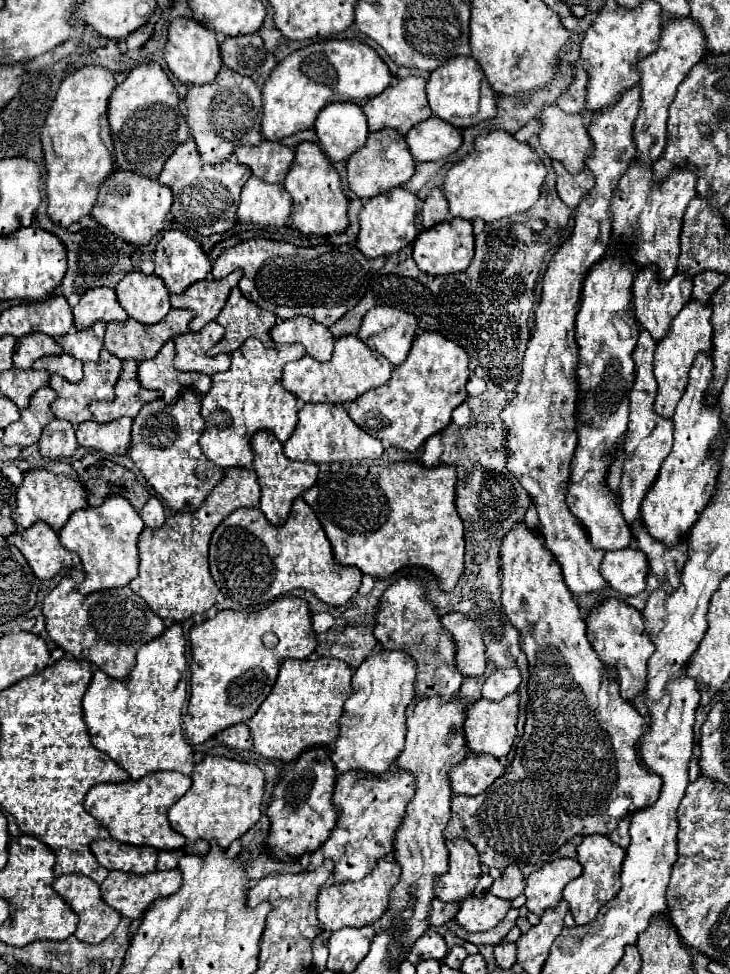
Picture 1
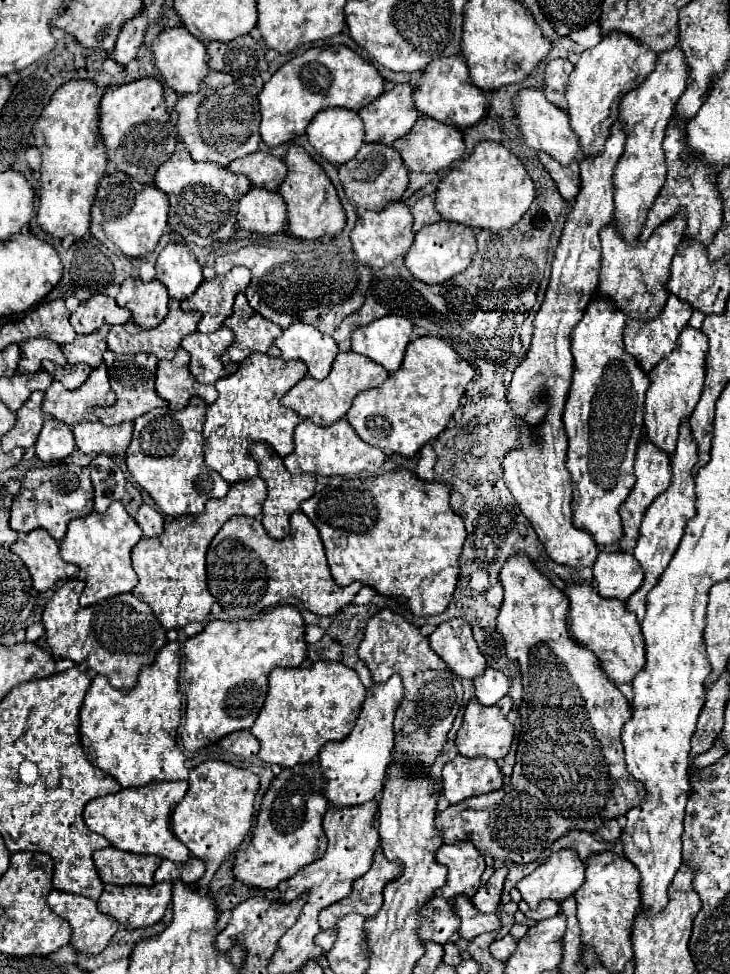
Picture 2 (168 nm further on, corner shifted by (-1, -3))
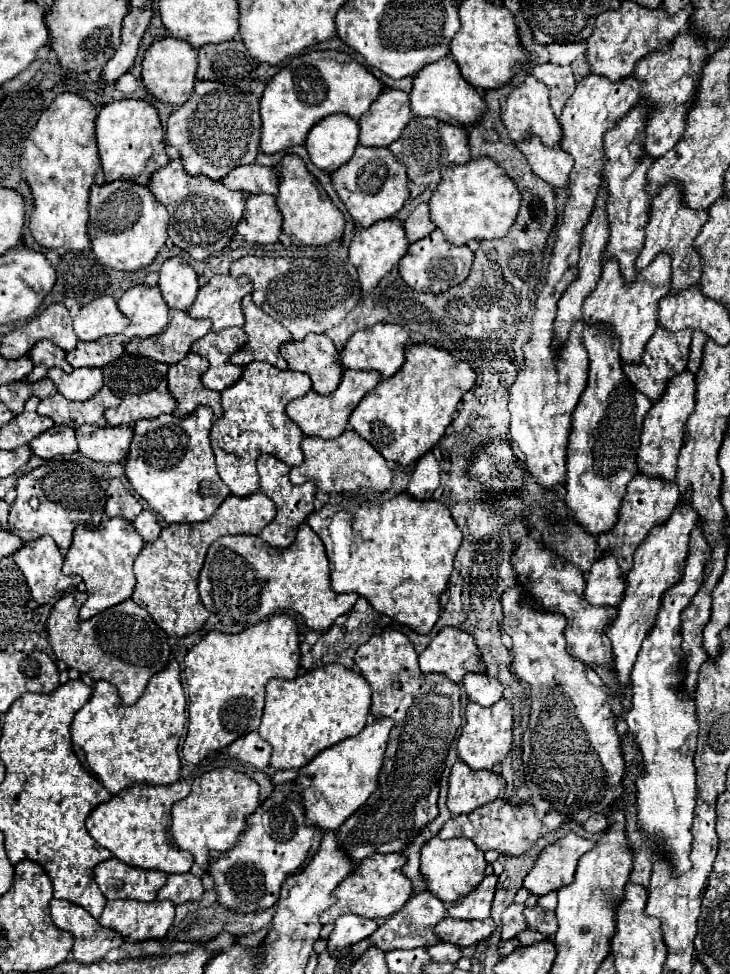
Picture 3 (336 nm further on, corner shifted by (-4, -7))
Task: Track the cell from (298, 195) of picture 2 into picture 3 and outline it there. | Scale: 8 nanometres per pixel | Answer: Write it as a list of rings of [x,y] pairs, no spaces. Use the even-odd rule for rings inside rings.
[[[286,154],[278,164],[278,178],[280,178],[280,192],[276,196],[276,204],[284,218],[284,232],[298,246],[324,246],[332,240],[342,238],[344,234],[344,214],[332,204],[330,196],[322,188],[322,184],[308,172],[306,164],[296,154]]]

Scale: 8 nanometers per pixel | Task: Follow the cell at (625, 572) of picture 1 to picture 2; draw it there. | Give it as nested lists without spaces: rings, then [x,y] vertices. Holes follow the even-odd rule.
[[[601,552],[593,564],[593,580],[603,598],[627,600],[641,586],[643,572],[627,552]]]

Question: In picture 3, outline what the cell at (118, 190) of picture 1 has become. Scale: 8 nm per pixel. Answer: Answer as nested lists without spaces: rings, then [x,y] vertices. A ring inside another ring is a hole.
[[[114,180],[90,190],[90,220],[88,234],[92,252],[106,266],[116,270],[138,270],[152,264],[168,238],[168,210],[160,204],[148,186],[130,180]]]

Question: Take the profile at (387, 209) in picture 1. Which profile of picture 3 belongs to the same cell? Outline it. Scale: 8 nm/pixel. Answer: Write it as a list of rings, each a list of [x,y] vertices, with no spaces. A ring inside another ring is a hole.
[[[398,218],[380,220],[368,228],[360,228],[350,244],[350,262],[358,270],[358,282],[362,292],[372,292],[374,286],[400,262],[400,258],[408,252],[410,242],[404,232],[404,222]]]

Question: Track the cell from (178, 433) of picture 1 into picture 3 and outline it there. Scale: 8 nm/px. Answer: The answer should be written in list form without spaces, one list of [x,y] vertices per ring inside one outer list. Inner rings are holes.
[[[200,406],[190,416],[178,418],[164,414],[134,424],[134,440],[126,460],[126,478],[132,488],[158,512],[166,522],[204,522],[230,494],[216,470],[210,448],[212,408]]]

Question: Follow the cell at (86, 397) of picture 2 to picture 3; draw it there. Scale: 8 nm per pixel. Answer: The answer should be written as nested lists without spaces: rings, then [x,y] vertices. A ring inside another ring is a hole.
[[[102,386],[96,392],[96,396],[92,396],[90,400],[84,400],[84,402],[72,402],[72,400],[64,398],[62,394],[48,396],[38,404],[38,412],[42,416],[52,418],[56,424],[66,424],[76,430],[86,422],[106,426],[104,410],[112,408],[116,404],[120,404],[120,398],[116,394],[112,394],[110,388]]]

